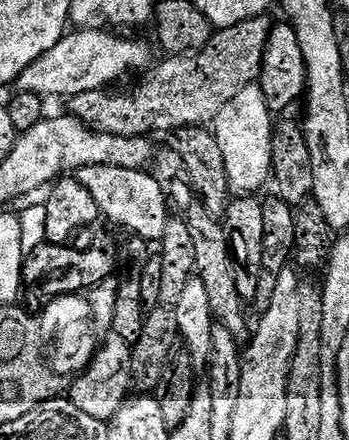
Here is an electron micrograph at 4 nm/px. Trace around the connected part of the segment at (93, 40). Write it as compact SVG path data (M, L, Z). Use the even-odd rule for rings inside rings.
M83 30L80 34L68 33L57 46L59 58L63 58L63 54L75 54L83 70L30 70L27 68L17 81L18 87L21 86L20 89L24 93L72 98L80 95L81 92L104 89L109 86L109 83L127 75L130 70L146 71L152 65L149 43L138 42L135 38L118 38L117 35L106 34L103 30Z

